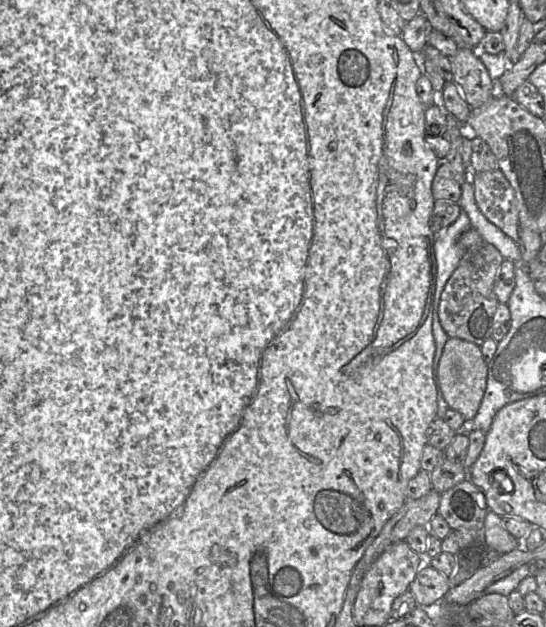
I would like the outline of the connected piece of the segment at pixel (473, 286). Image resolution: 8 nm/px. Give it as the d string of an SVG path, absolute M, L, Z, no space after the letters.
M485 241L475 244L465 251L459 265L443 289L438 307L438 316L441 326L449 337L470 341L479 347L491 337L492 319L499 304L494 293L494 280L503 260L504 258L497 248Z

